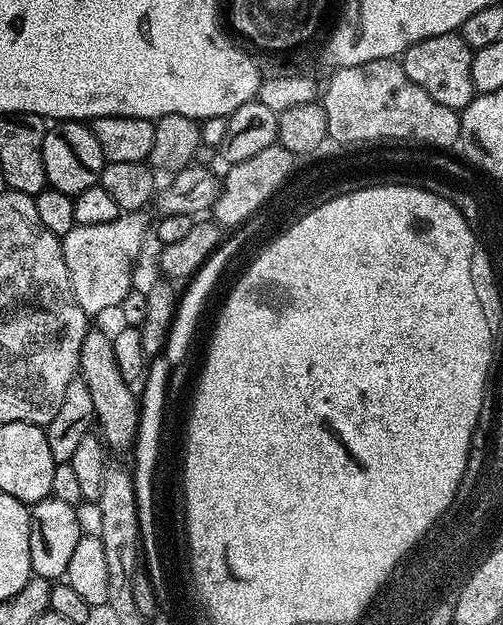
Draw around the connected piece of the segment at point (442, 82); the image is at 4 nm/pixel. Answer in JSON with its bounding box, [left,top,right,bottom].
[401,32,477,111]

